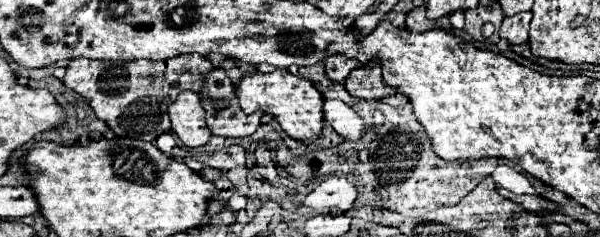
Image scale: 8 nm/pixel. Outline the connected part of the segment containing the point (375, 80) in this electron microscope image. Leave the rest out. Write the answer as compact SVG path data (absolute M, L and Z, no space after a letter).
M370 60L366 66L358 66L344 82L344 88L364 100L380 100L394 94L394 88L386 86L382 80L382 72L378 68L378 60Z

